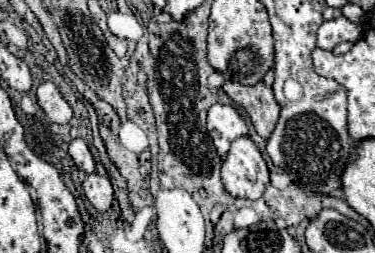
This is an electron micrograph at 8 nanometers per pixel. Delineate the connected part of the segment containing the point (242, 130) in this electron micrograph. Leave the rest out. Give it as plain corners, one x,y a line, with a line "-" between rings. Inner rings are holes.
215,103
207,113
207,133
211,135
219,157
225,159
229,145
237,137
247,135
247,123
235,107

